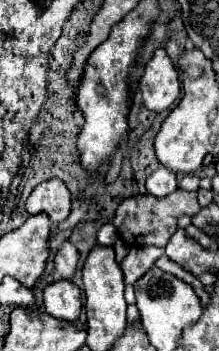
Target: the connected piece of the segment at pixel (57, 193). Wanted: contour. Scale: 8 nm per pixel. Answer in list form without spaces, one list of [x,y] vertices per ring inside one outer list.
[[[50,179],[40,183],[26,201],[26,211],[30,215],[46,213],[52,223],[58,223],[70,215],[72,209],[72,197],[66,189],[64,181]]]

